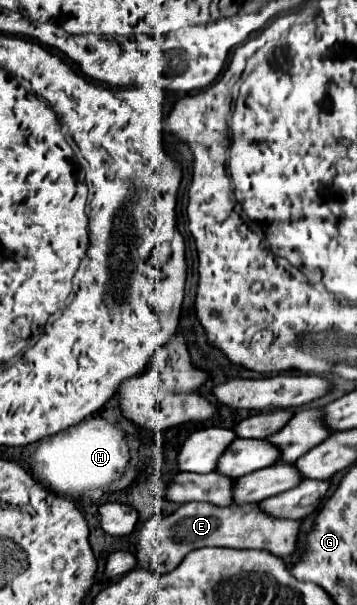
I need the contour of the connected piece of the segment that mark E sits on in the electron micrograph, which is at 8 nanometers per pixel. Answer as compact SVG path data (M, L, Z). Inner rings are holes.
M186 503L176 509L172 515L166 515L158 521L146 521L138 525L140 545L148 551L150 569L154 573L172 571L186 553L198 547L232 547L232 549L264 549L272 555L286 557L294 553L298 521L272 519L264 515L256 503L242 507L214 507L210 503Z

